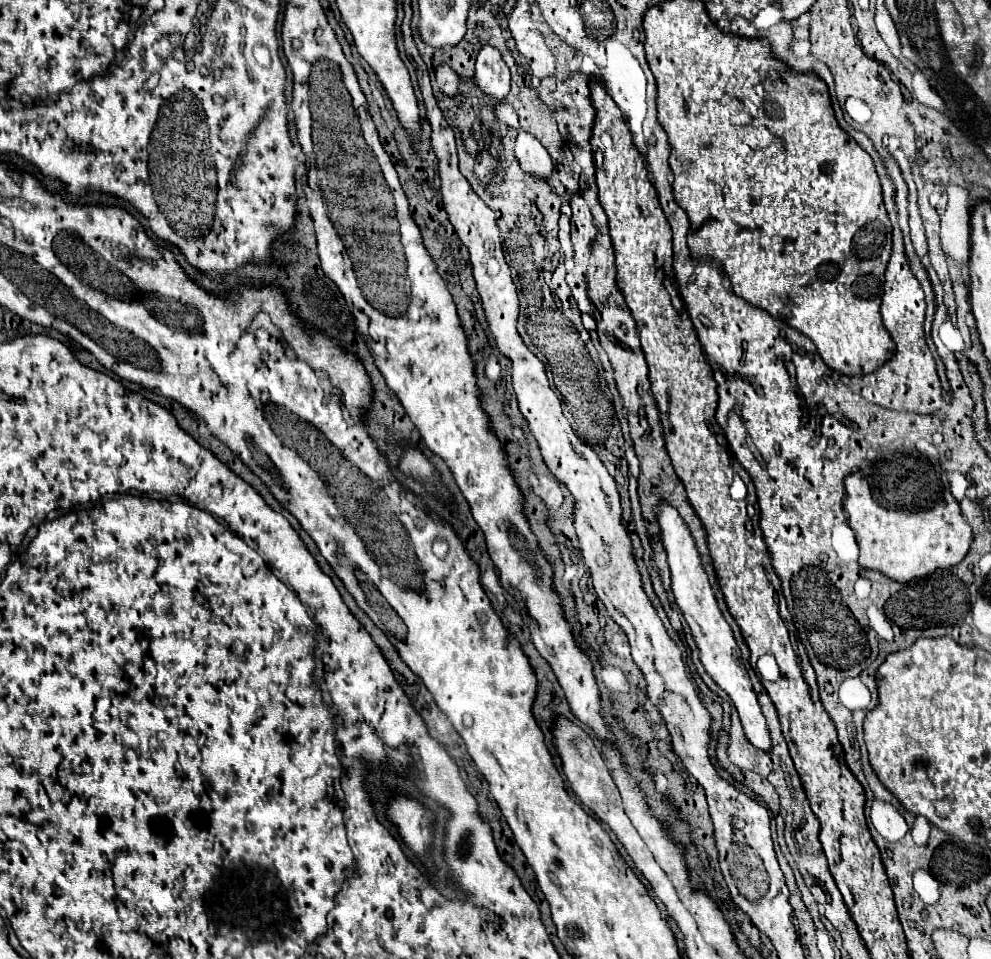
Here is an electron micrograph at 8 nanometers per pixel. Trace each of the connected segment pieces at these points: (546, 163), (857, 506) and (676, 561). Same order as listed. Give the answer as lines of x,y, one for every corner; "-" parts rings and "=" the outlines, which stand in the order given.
518,132
516,138
516,146
514,146
514,156
520,164
520,168
534,178
540,180
548,180
552,176
554,164
552,158
548,154
548,150
528,132
=
884,450
874,462
846,480
844,510
860,546
858,564
880,570
892,580
922,578
938,568
956,566
974,540
964,520
938,456
928,458
918,450
=
660,502
658,506
658,520
660,520
660,530
662,530
662,540
664,540
664,548
668,554
668,566
670,566
670,574
672,574
672,592
676,596
676,604
680,606
694,642
700,648
700,662
704,664
704,670
712,676
712,680
730,696
730,700
734,702
746,738
756,746
762,748
764,752
772,750
772,740
770,740
770,730
766,724
766,718
760,710
760,704
756,700
756,692
752,688
752,682
748,678
748,672
740,660
740,648
734,640
732,628
728,626
728,622
724,620
714,592
708,584
708,576
700,564
700,554
694,546
694,540
684,524
684,520
678,516
678,510
674,510
668,502

